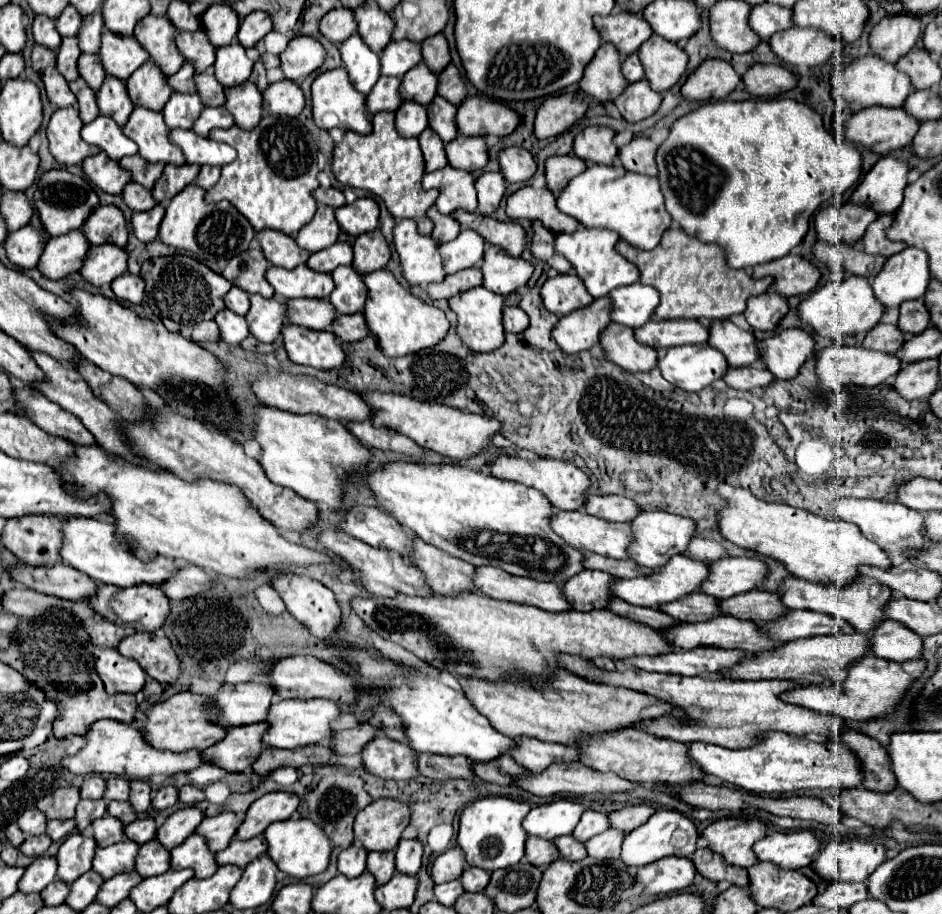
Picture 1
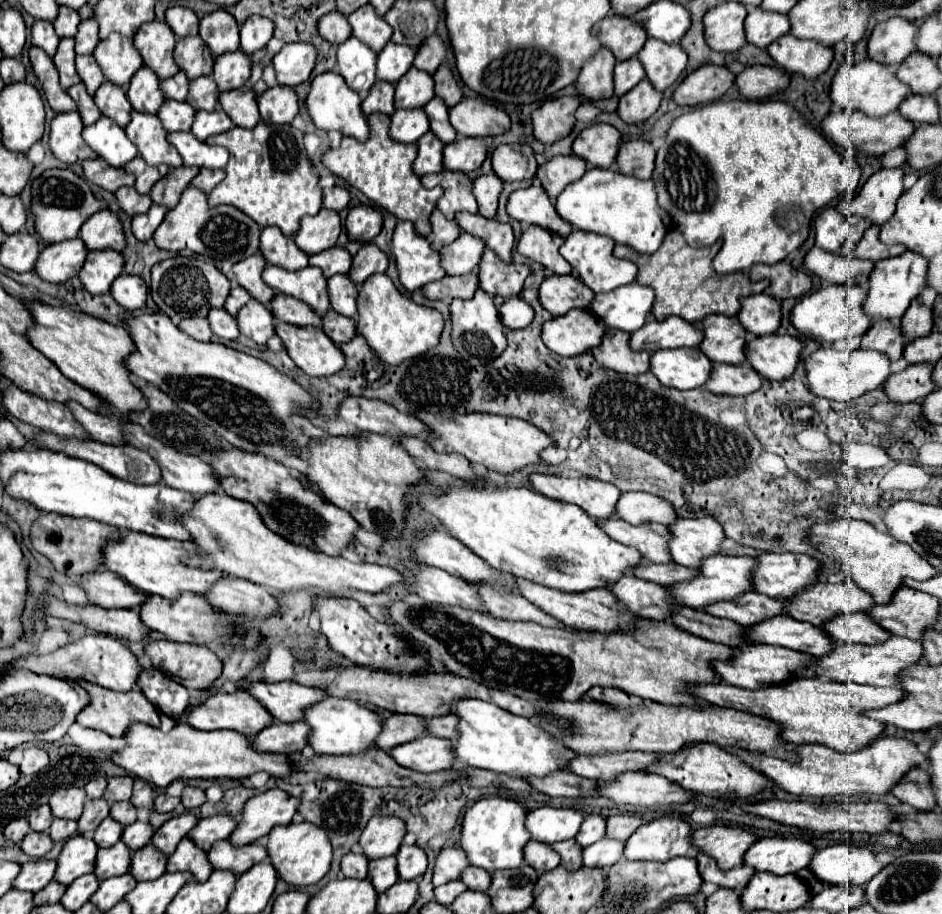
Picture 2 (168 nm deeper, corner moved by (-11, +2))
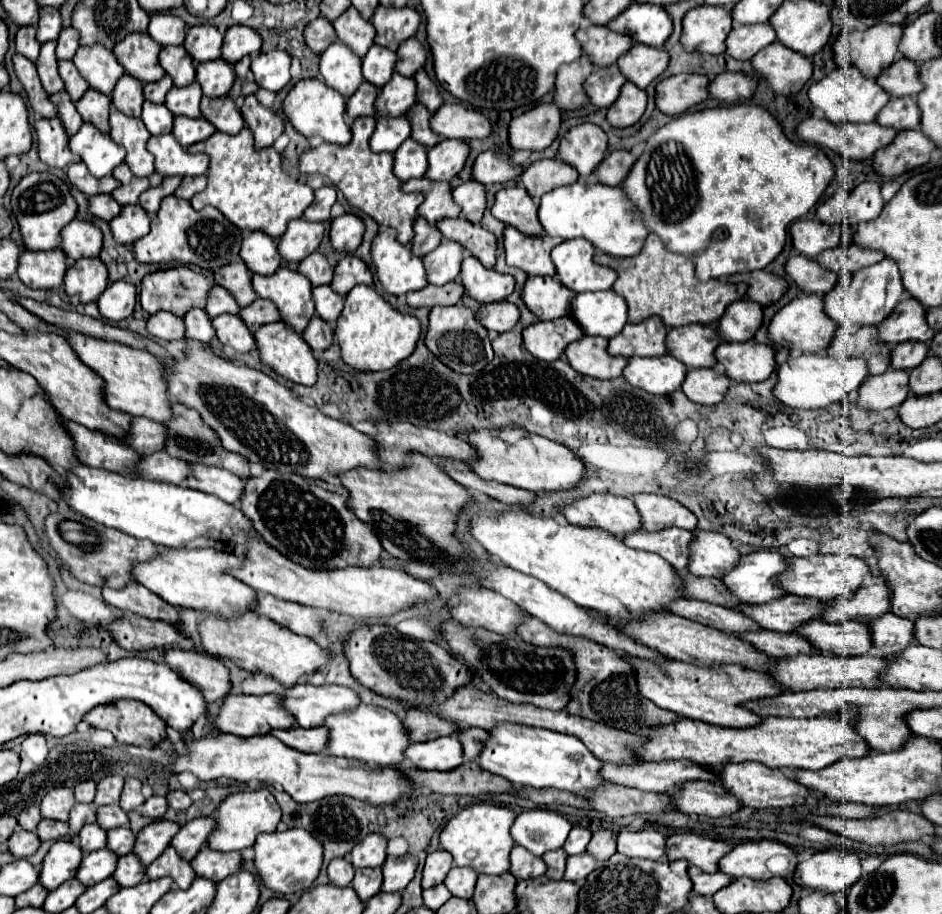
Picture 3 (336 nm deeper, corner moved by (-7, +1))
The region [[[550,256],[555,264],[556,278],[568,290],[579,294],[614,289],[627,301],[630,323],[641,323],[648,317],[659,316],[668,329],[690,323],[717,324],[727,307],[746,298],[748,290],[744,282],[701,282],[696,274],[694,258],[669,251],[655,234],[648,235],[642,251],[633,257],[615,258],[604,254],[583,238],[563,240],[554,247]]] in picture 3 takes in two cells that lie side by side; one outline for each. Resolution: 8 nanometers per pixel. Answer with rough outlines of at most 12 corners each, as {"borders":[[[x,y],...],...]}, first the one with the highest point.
{"borders":[[[655,234],[615,268],[630,323],[717,324],[744,282],[701,282]],[[583,238],[551,251],[556,278],[579,293],[611,289],[615,268]]]}

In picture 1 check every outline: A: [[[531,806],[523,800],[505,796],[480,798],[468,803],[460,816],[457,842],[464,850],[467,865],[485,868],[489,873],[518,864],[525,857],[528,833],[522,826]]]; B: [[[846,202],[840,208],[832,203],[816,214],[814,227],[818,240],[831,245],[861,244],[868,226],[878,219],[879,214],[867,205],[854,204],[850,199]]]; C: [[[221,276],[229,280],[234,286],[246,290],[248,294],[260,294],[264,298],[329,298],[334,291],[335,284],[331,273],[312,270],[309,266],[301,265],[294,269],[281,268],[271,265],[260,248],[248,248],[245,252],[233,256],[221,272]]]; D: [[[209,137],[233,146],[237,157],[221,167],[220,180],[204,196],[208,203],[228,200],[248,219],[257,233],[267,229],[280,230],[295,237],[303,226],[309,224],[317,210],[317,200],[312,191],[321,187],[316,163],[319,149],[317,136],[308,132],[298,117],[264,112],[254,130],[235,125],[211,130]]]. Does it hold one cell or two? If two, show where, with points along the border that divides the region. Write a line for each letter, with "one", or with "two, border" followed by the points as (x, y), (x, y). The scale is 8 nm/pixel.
A: one
B: one
C: two, border (271, 265), (265, 272), (265, 278), (272, 286), (275, 295)
D: one

